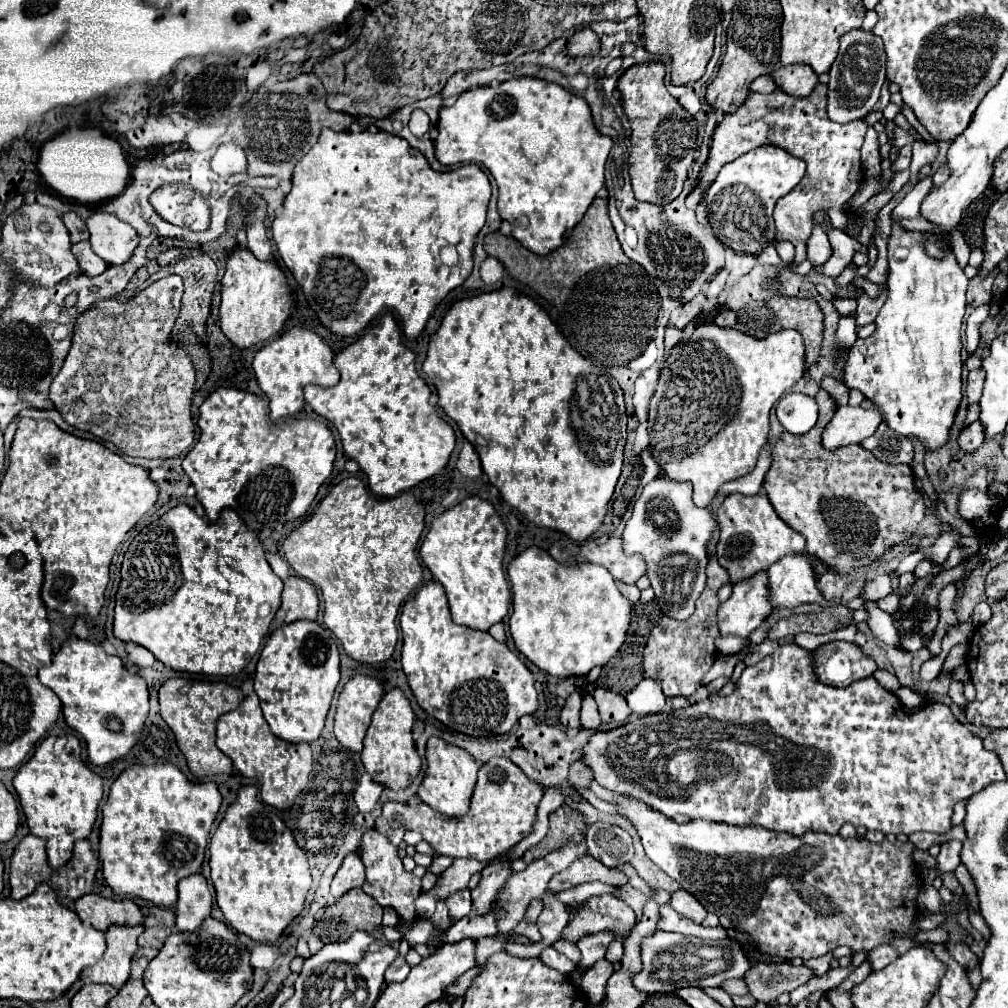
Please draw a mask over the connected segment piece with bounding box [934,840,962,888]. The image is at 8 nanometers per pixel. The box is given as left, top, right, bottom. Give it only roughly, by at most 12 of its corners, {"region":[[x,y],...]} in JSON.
{"region":[[948,840],[936,858],[938,878],[942,888],[942,872],[954,872],[960,864],[960,840]]}

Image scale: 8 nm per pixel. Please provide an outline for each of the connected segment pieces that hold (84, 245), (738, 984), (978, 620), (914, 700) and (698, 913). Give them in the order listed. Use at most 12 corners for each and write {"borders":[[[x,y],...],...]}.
{"borders":[[[88,240],[74,244],[80,270],[98,276],[108,268]],[[744,980],[722,982],[720,988],[730,996],[748,994]],[[987,602],[974,608],[972,623],[979,627],[991,618]],[[898,688],[896,696],[906,708],[924,704],[910,688]],[[686,890],[672,894],[670,906],[678,914],[702,922],[702,906]]]}

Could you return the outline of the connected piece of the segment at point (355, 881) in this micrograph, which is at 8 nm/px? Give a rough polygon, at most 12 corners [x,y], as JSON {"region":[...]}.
{"region":[[348,854],[332,880],[332,896],[364,884],[364,864]]}

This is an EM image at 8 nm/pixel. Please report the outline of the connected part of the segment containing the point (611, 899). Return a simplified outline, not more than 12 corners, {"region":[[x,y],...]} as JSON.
{"region":[[616,894],[576,910],[562,940],[602,930],[630,934],[634,910]]}

